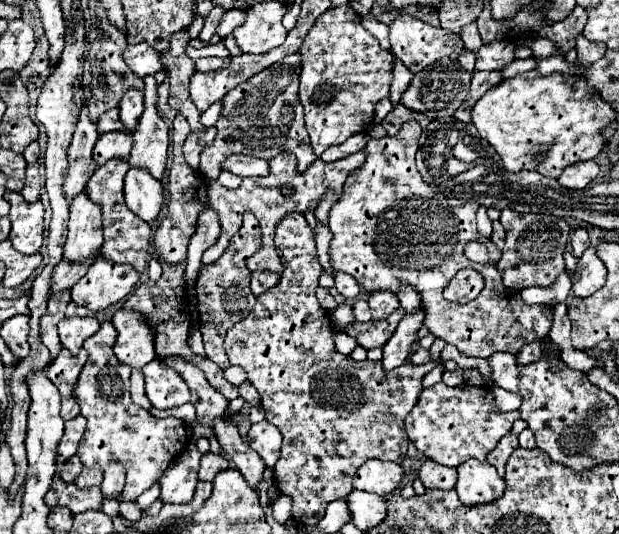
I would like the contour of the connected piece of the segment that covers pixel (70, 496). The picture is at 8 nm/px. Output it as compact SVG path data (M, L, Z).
M58 457L58 473L50 485L50 491L46 493L46 505L48 507L56 507L56 505L68 507L74 515L86 509L100 509L102 499L104 499L100 487L78 489L74 483L64 483L60 479L60 467L64 467L64 461Z

